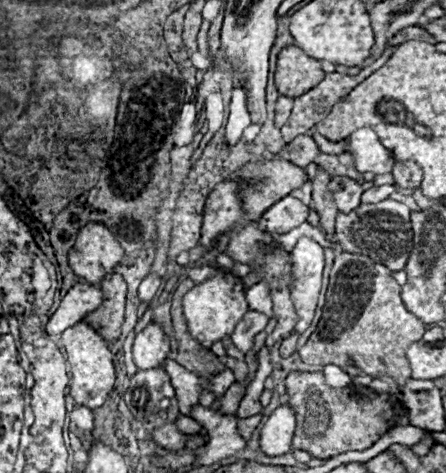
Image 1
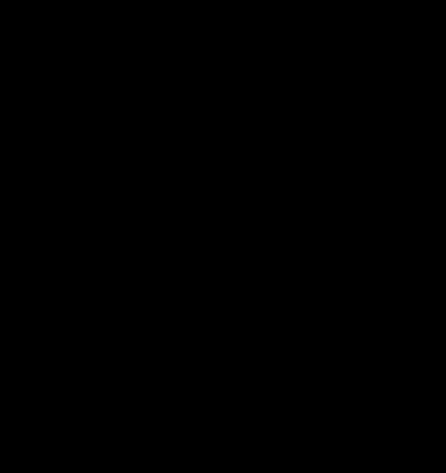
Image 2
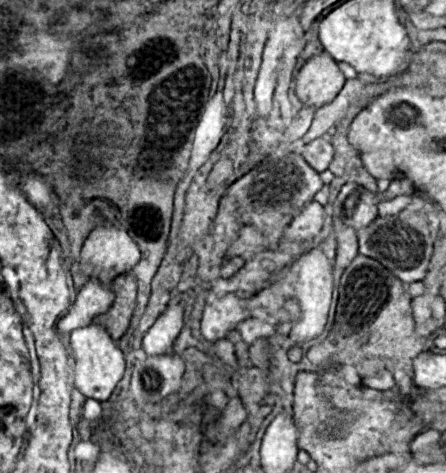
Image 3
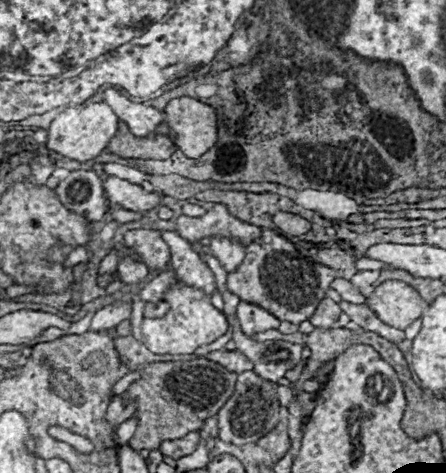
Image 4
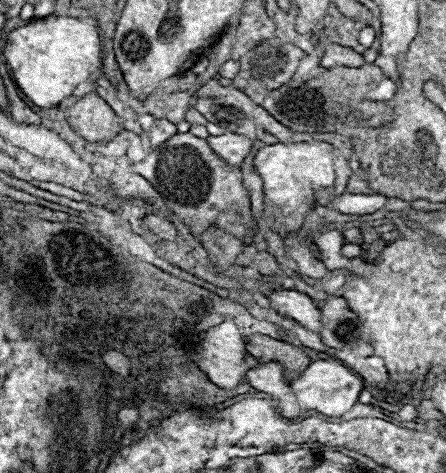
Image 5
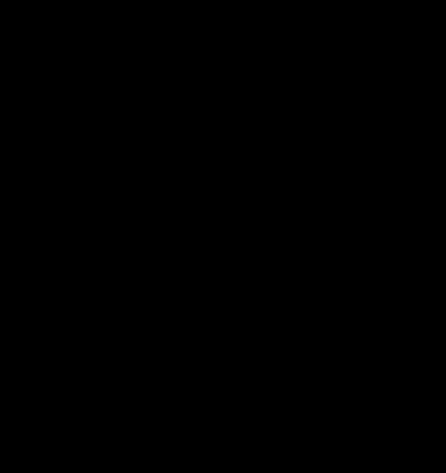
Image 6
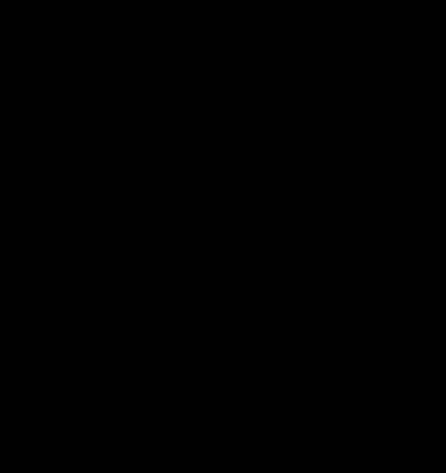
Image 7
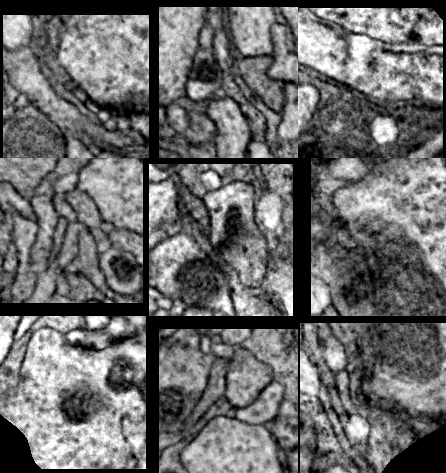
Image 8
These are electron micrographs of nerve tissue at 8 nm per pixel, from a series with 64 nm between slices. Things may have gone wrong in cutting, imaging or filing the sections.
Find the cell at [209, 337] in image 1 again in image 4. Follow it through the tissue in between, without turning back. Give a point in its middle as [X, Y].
[153, 252]

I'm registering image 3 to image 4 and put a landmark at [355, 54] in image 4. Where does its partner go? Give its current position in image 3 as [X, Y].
[65, 81]

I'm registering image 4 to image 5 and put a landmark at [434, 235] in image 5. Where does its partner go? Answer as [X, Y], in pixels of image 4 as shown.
[31, 311]

